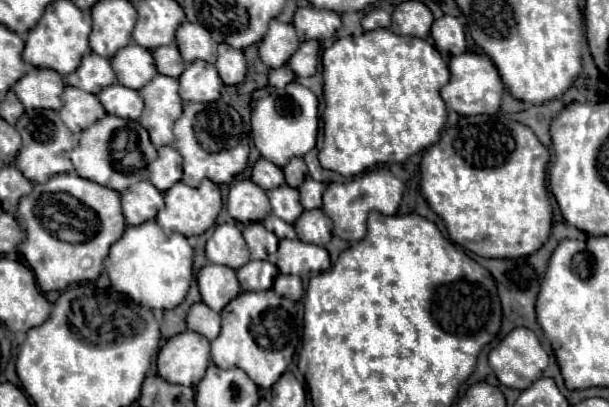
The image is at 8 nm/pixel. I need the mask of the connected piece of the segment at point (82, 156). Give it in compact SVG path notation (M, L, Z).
M108 114L104 116L104 120L98 120L96 124L92 124L92 128L86 128L82 132L78 146L72 152L68 152L68 158L72 160L78 176L92 180L100 186L112 188L116 192L124 192L108 182L114 174L120 174L110 166L108 146L110 146L114 132L124 128L126 124L128 120Z

